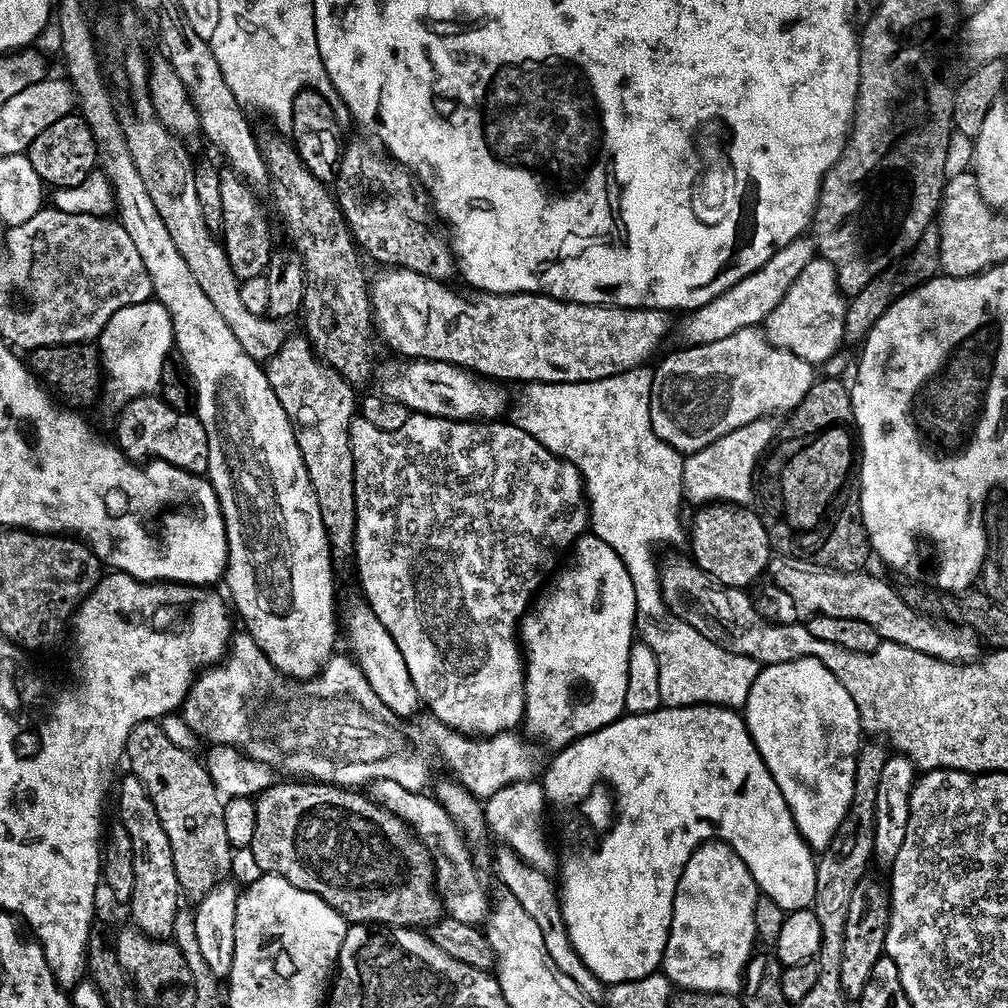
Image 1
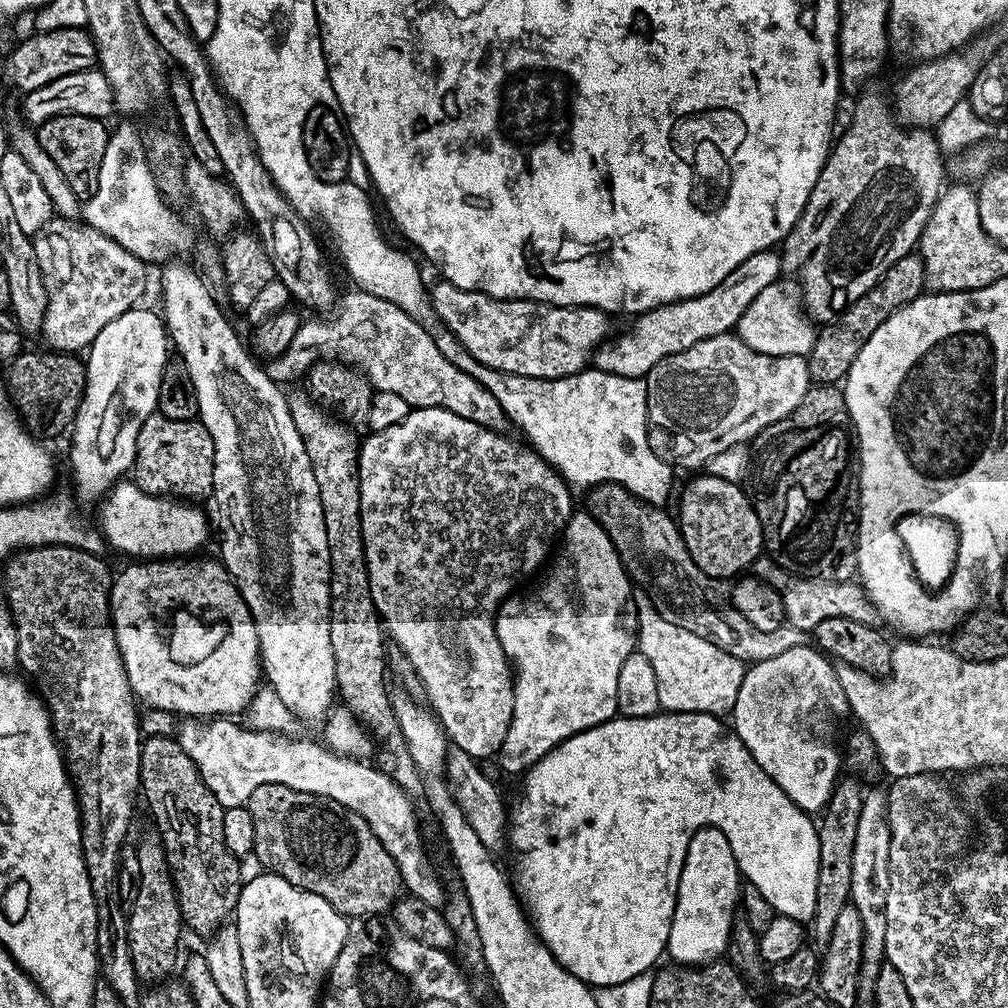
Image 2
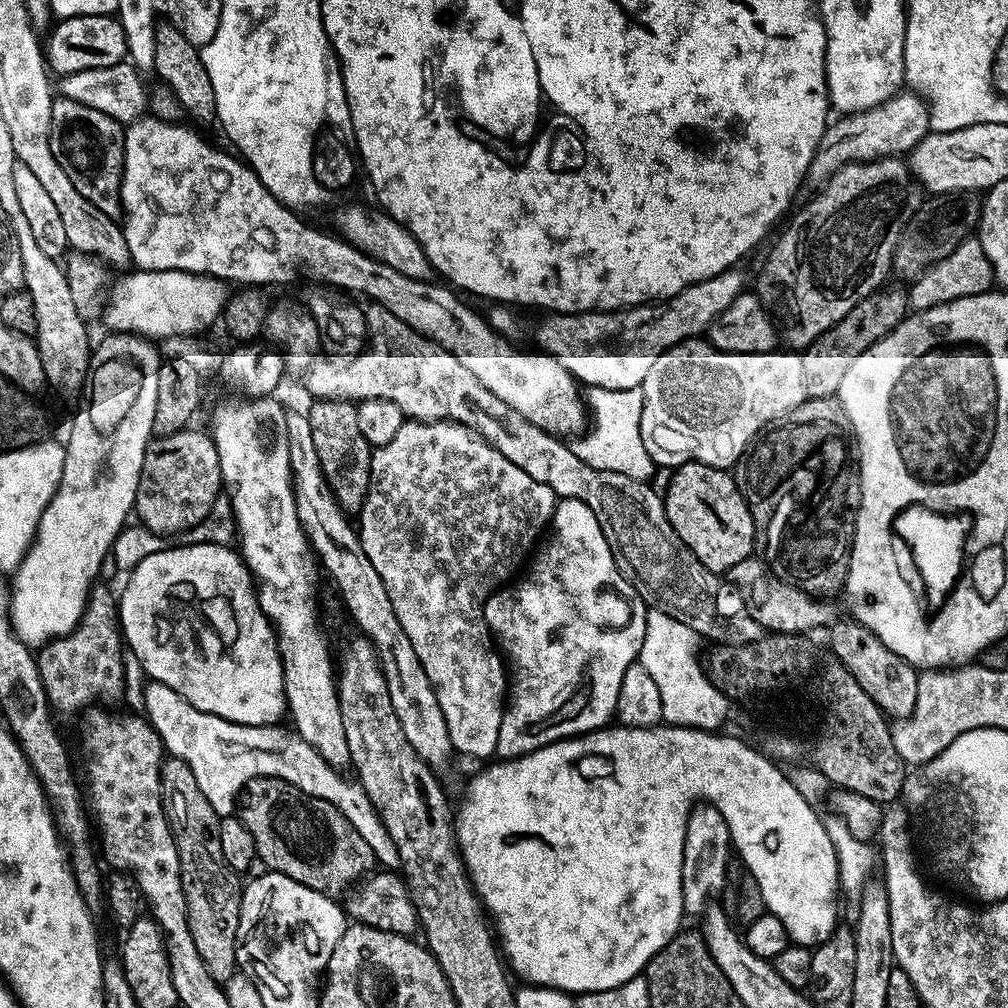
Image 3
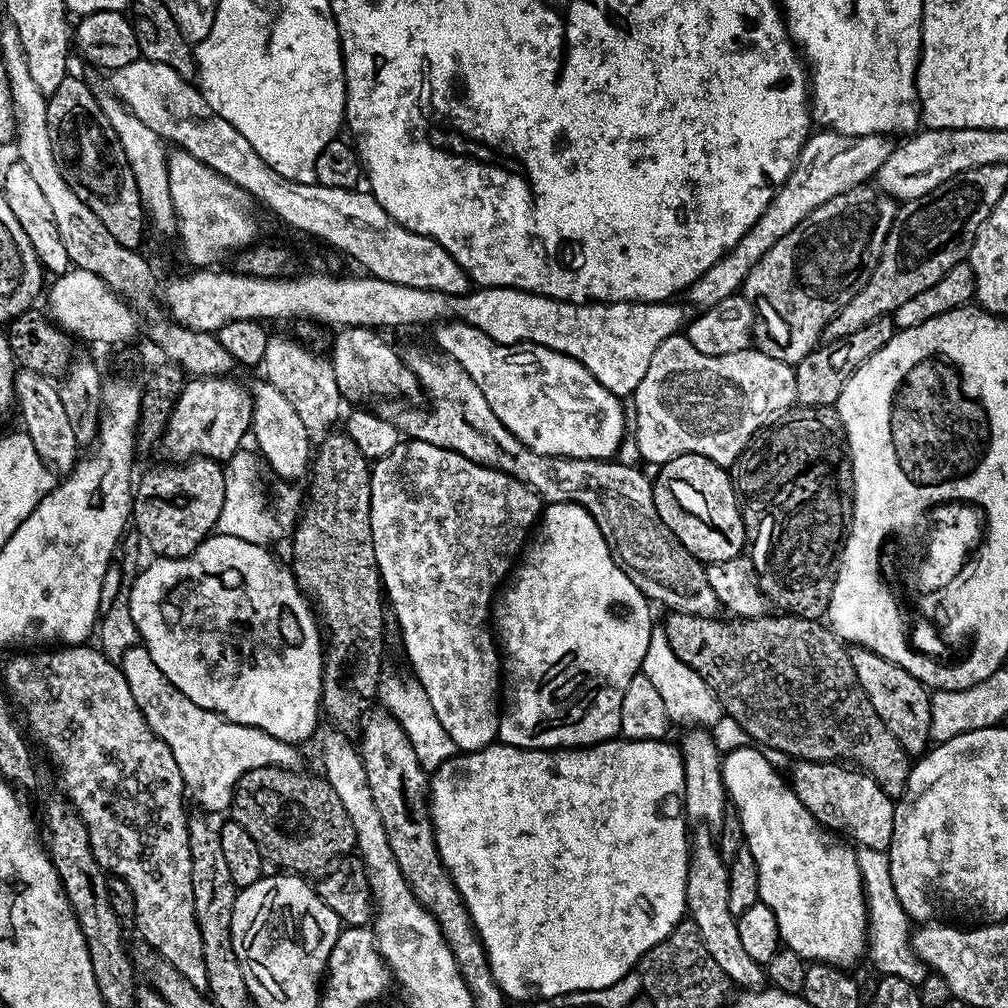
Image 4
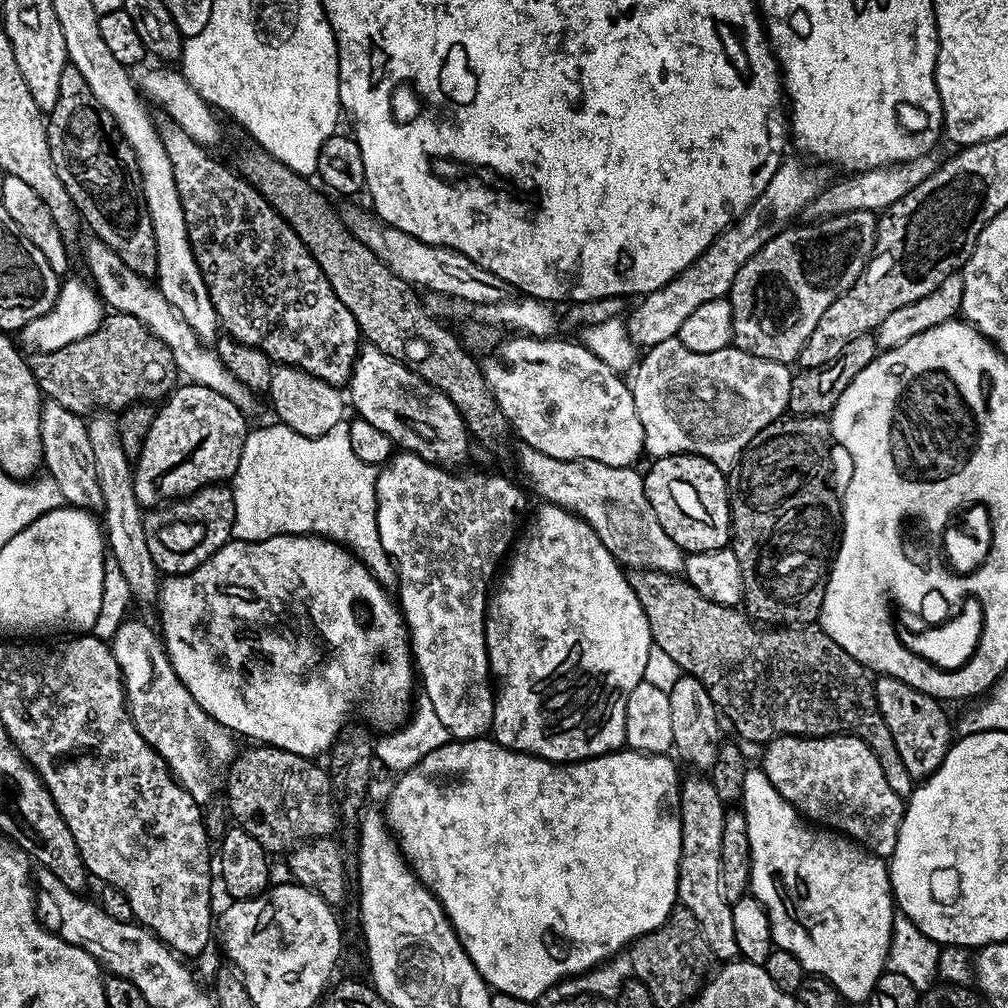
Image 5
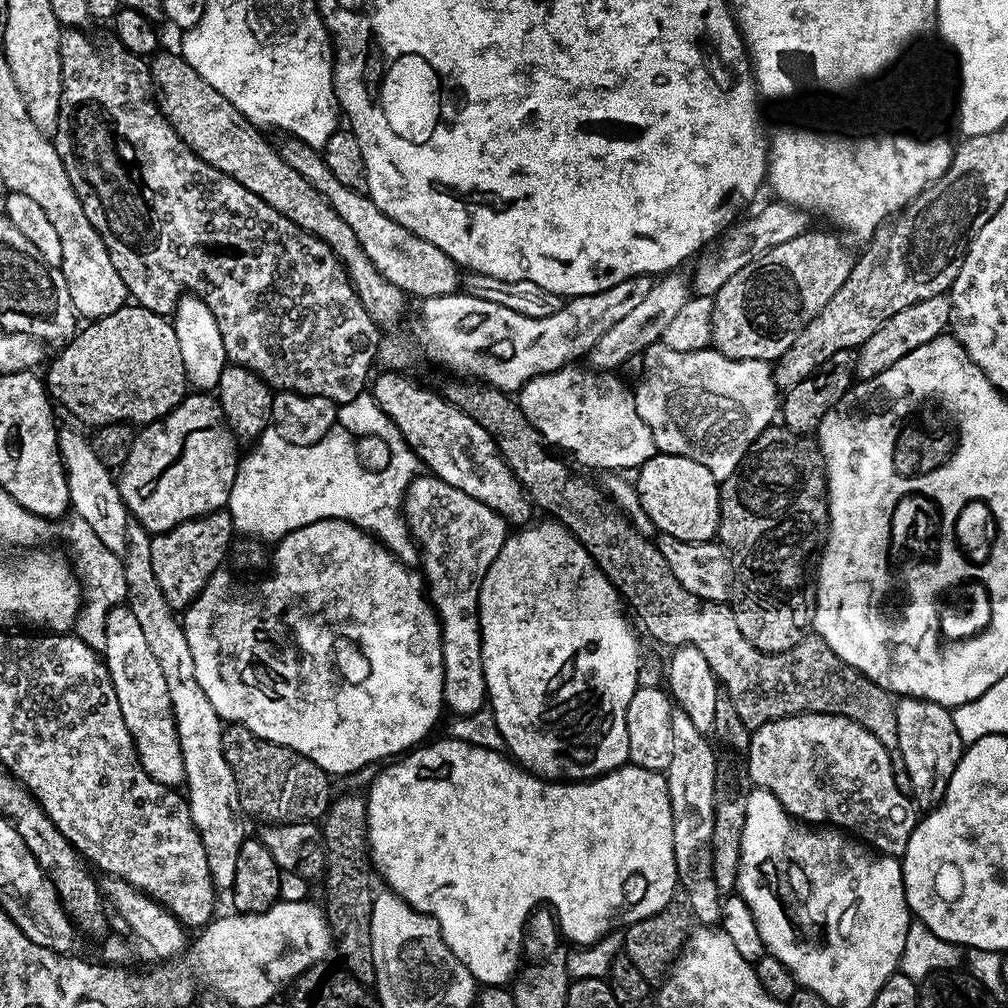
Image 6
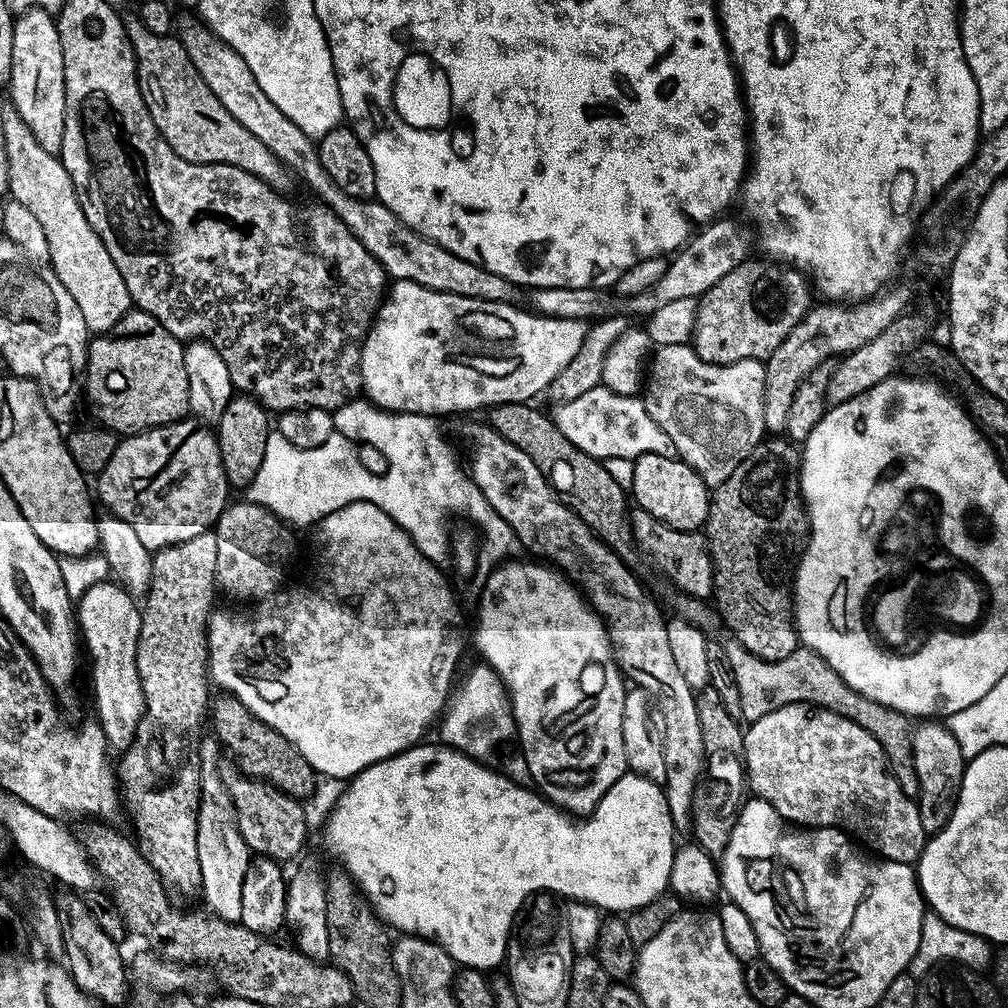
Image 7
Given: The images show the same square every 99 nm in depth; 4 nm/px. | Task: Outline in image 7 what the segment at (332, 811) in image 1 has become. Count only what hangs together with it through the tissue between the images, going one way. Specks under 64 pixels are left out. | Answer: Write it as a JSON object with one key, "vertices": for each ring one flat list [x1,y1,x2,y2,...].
{"vertices":[[220,694,220,697,213,699,210,704,210,728,214,733,215,739,218,741,219,747,225,753,229,752,231,763,235,764,240,771,245,772,247,776,253,776,256,780,264,780,267,784,273,784,278,790,282,790,287,796,295,796,297,798,307,798,311,795,315,788,317,773,312,771,310,762,306,762,306,758,302,758,302,754,294,747,286,738,282,738,282,734,278,734,278,730,274,730,270,726,262,723,257,716,250,714,250,710,246,710,246,706,242,706,242,702,238,702,238,698,231,694]]}

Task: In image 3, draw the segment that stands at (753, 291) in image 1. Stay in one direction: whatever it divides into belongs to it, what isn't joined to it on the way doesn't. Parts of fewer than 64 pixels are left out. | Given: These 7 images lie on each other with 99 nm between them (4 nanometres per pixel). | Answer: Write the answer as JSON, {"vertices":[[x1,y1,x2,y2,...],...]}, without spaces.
{"vertices":[[739,267,727,268,720,276,692,284,664,302,622,308,610,312,548,314,536,332,541,353,552,356,575,376,581,385,606,390,630,390,641,387,650,374,650,366,666,350,685,340,699,337,734,298,745,291]]}

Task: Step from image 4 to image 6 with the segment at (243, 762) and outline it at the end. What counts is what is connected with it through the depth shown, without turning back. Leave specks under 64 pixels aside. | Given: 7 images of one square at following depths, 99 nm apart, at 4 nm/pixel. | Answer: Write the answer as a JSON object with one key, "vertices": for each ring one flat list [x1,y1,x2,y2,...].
{"vertices":[[127,606,112,608,106,618,106,646,102,649,102,659,108,665,108,674,112,679,114,694,118,696,118,706,126,724,126,730,132,735,136,752,140,756,140,765,159,784,179,789,184,784,184,767,180,743,176,733,176,719,172,713,170,694,166,690,166,678,158,658,142,634,142,626,136,615]]}

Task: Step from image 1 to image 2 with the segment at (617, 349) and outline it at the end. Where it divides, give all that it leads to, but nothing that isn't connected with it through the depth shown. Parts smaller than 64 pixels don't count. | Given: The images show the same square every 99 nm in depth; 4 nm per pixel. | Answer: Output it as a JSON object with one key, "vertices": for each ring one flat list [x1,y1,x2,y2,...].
{"vertices":[[447,282,439,283,430,288,431,311,436,311,439,323,449,328,458,342,462,342,462,346,466,346,466,350,470,350,470,354,482,362,482,366,490,366,494,370,539,380,578,374,593,363,596,349,610,336,609,313,600,308,567,308,557,304,543,304,537,300,499,300,484,292,471,292]]}

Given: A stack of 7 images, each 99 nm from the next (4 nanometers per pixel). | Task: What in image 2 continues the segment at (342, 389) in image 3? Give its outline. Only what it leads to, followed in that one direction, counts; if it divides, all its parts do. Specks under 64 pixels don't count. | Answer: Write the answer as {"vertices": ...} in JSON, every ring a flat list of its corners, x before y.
{"vertices":[[351,290,352,292,348,292,339,297,338,305,335,307,334,313,336,314,332,317,328,316,326,318,312,318,310,320,305,319,301,321,300,326,298,328,298,332,296,332,292,342,290,342,290,346,283,351,281,355,271,357,267,364,265,365,265,372,267,377,272,381,284,384,286,380,296,380,300,376,301,378,312,368,312,366,319,361,319,358,323,359,337,359,341,363,350,364,353,367,357,367,360,369,364,376,367,377,368,381,372,384,373,391,382,392,382,393,392,393,396,394,400,398,405,399,408,406,413,408,440,408,440,409,448,409,451,413,458,414,459,417,466,418,468,421,478,422,479,425,484,425,488,429,493,429,496,432,505,433,510,426,510,421,508,416,502,410,502,408,498,405,498,400,494,398,492,394,481,383,477,382,476,379,470,377,468,374,462,372,462,370,458,369,458,367,454,366,452,362,449,361,448,358,442,355,441,350,437,346,437,342,435,340,435,335,426,329,423,328,419,323,421,322,417,317,411,316,409,312,406,310,402,310,400,307,396,305,395,299,389,298,387,295,381,294,375,296,374,294,370,294,369,292,361,292,359,290]]}

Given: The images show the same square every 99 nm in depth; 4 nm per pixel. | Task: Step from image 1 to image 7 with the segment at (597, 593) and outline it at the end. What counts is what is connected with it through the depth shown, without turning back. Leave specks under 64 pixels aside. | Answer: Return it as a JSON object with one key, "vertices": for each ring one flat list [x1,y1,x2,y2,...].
{"vertices":[[512,558,507,562,499,563,483,577,484,589,480,592,480,609,476,612,476,648,484,655,481,656,483,663,496,672,508,693,516,723,516,738,519,741,520,750,524,752,531,783,557,808,562,808,569,814,591,814,596,811,598,802,604,797,606,790,610,790,610,786,614,786,614,782,618,782,618,778,622,778,629,771,626,762,626,746,622,742,622,722,626,718,626,712,624,712,626,711,624,702,626,680,619,666,616,665,616,659,612,656,608,629,604,627,603,620,593,612,591,604,588,603,579,587,555,566,537,562,532,558,518,559]]}

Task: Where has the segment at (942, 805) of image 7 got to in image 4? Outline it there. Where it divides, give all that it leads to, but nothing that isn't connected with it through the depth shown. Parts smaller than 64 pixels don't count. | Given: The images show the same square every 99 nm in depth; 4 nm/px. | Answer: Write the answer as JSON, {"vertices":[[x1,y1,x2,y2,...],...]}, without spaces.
{"vertices":[[853,647,850,651,850,662,854,666,858,682,864,687,866,698,870,698,870,706,874,706,874,710,878,710,878,718,886,722,886,730,890,730,890,734,898,738,909,757,919,757,930,744,932,698,929,689,921,680,902,670,902,666,874,654,869,648]]}

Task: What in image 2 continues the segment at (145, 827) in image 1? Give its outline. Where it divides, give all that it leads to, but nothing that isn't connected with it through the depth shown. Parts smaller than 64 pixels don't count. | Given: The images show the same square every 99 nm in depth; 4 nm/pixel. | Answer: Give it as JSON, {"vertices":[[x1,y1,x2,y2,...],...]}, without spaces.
{"vertices":[[149,830,140,841,135,841,134,847,138,854,140,881,127,909,130,958,134,960,134,970,141,982,163,982,175,973,172,972,175,968,177,971,178,957,181,955,182,921,176,884,172,880,168,859,164,857,164,844,155,831]]}

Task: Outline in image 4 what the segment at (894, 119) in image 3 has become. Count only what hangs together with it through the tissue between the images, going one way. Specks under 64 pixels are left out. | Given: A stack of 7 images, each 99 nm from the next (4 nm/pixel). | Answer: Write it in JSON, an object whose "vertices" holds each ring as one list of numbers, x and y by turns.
{"vertices":[[816,130,808,137,796,159,794,170,790,170,790,178,780,188,771,193,766,210,746,234,717,262,707,273,708,304,722,302,722,298,735,296,741,291,744,279,756,272,758,262,762,262,762,254,778,242,778,238,786,238,802,218,806,218,818,206,830,202,830,198,838,198,838,194,867,185,876,175,876,171,890,158,894,144,888,136,843,136,831,130]]}

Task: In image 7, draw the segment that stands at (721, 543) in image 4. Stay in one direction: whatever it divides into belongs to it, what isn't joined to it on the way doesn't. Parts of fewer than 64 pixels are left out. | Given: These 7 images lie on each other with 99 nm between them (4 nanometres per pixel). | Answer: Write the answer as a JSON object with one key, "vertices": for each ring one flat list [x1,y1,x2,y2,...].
{"vertices":[[642,454,636,457,633,466,633,488,631,495,635,503,666,526,683,532,703,529,708,520,709,485,685,460,662,454]]}

